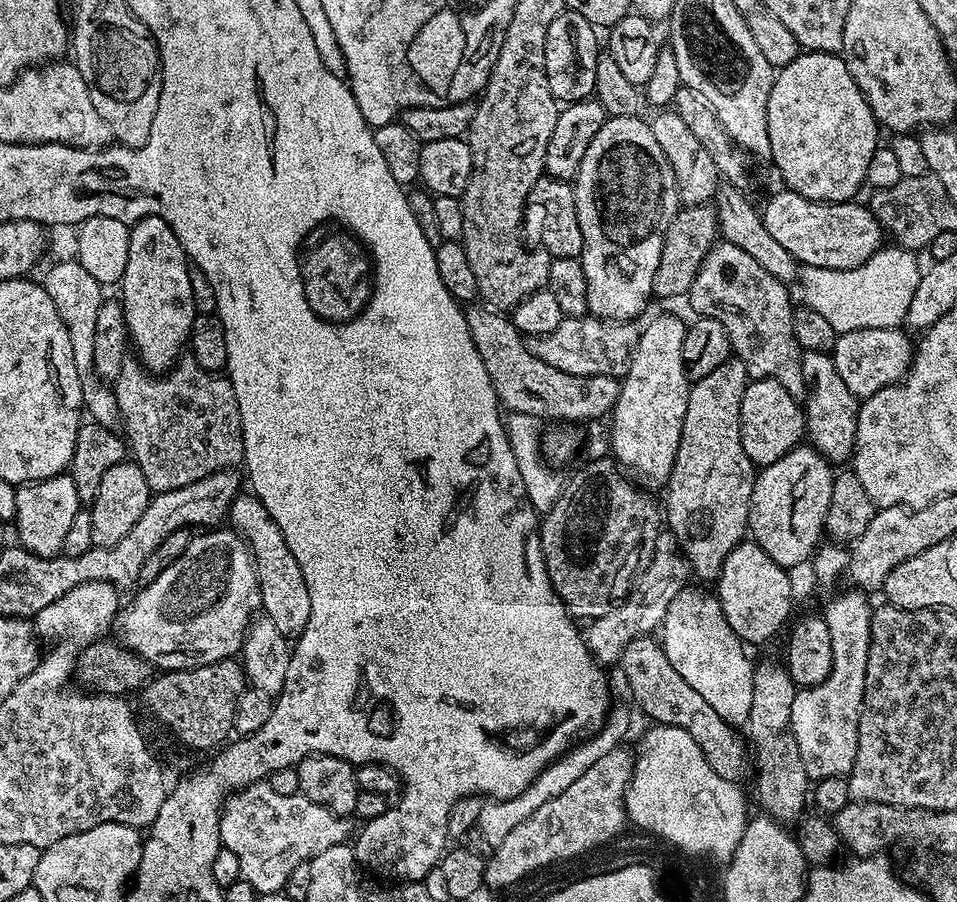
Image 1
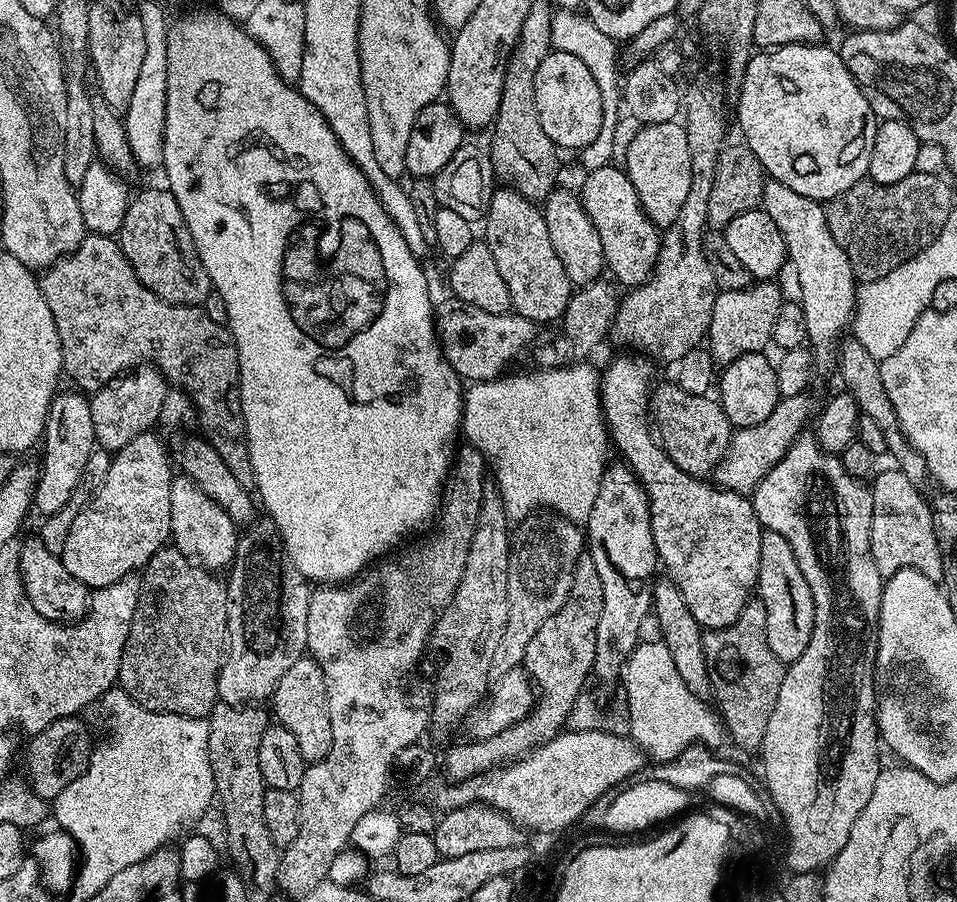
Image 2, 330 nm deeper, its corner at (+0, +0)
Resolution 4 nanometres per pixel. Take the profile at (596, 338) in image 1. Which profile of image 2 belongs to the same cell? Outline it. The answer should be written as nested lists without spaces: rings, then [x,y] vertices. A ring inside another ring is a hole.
[[[447,298],[435,305],[436,337],[440,340],[440,350],[446,362],[459,374],[461,381],[475,382],[497,380],[509,371],[508,368],[533,343],[531,320],[513,314],[511,311],[502,314],[486,314],[470,302]]]

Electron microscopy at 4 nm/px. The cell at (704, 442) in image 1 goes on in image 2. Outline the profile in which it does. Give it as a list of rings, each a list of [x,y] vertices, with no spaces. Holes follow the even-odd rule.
[[[753,282],[742,290],[717,291],[706,337],[706,347],[717,365],[734,362],[742,358],[742,354],[764,352],[772,344],[774,322],[782,303],[780,292],[774,285],[772,282]]]

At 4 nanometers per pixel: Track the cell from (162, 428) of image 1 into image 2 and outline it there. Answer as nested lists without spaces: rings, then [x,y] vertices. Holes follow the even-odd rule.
[[[95,234],[85,235],[83,242],[77,246],[69,256],[64,256],[56,261],[51,268],[43,269],[42,275],[39,277],[40,289],[46,298],[46,306],[50,306],[50,314],[54,314],[54,326],[58,326],[58,338],[62,342],[62,358],[64,359],[63,375],[73,380],[77,389],[83,390],[85,393],[91,394],[97,392],[99,388],[105,388],[111,384],[113,380],[125,375],[129,370],[144,366],[151,362],[155,367],[159,368],[164,379],[171,382],[175,387],[183,388],[184,393],[188,395],[194,402],[196,414],[198,417],[199,431],[204,439],[210,442],[210,446],[214,446],[214,450],[218,450],[218,455],[222,457],[222,462],[226,462],[226,466],[230,466],[230,470],[234,473],[234,478],[238,478],[238,482],[246,489],[255,489],[256,479],[254,478],[254,466],[250,462],[250,446],[246,438],[246,426],[244,425],[244,415],[242,414],[242,402],[240,401],[240,367],[238,366],[238,350],[231,332],[225,325],[218,325],[213,319],[208,318],[204,313],[203,307],[193,306],[190,304],[171,304],[162,298],[158,298],[158,294],[150,291],[145,284],[142,283],[134,274],[134,266],[130,266],[130,262],[126,258],[126,254],[122,254],[119,243],[110,236],[98,236]]]

